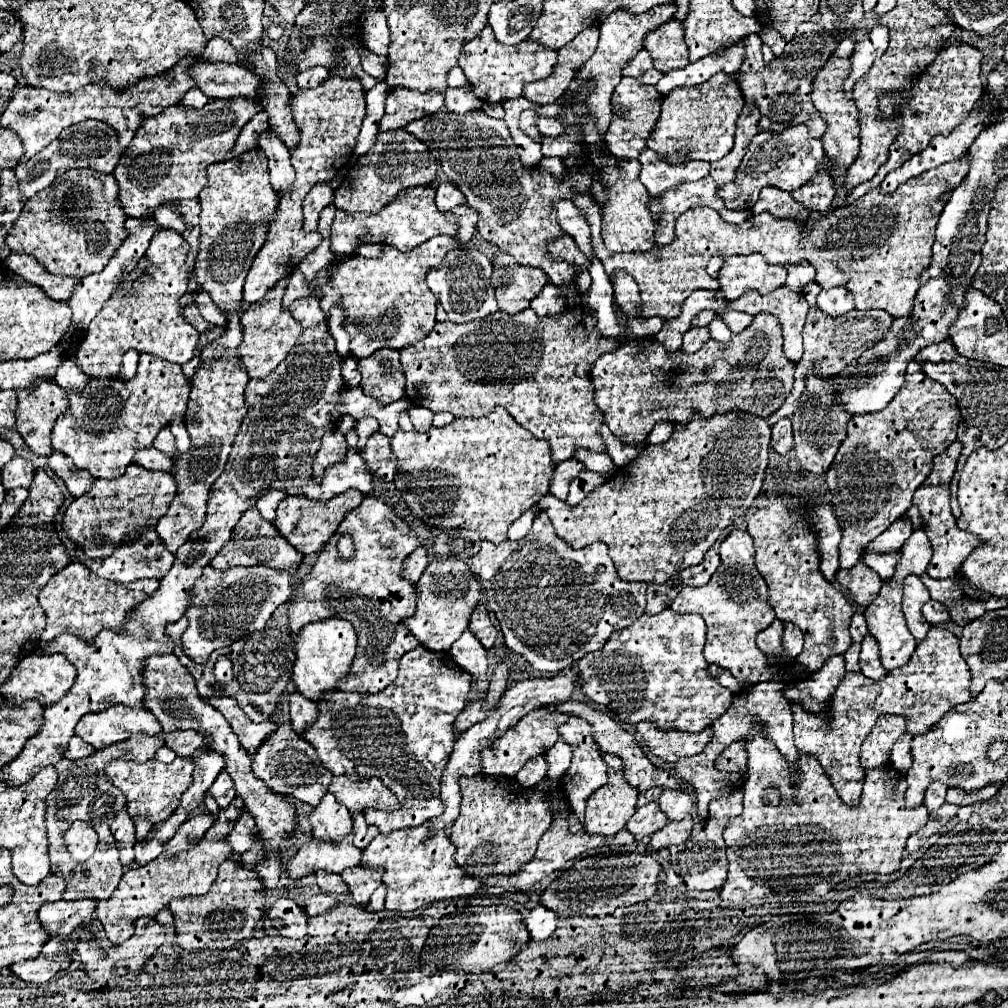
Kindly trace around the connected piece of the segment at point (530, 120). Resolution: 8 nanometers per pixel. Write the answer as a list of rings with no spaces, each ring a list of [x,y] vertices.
[[[522,111],[522,115],[520,115],[520,129],[530,137],[530,139],[534,139],[536,143],[540,143],[542,141],[542,135],[540,135],[540,131],[538,131],[538,127],[536,127],[536,113],[534,111]]]

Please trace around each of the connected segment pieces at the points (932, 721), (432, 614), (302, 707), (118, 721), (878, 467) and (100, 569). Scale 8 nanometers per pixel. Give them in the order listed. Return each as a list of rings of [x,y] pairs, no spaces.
[[[930,627],[928,637],[916,647],[912,659],[904,667],[890,671],[882,681],[870,681],[862,673],[846,673],[830,701],[828,721],[792,703],[794,741],[798,751],[810,753],[820,761],[838,797],[848,807],[856,807],[864,787],[864,769],[858,757],[860,745],[882,713],[902,715],[906,719],[906,731],[920,735],[932,729],[944,713],[966,703],[970,697],[970,671],[960,655],[958,637],[948,629]]]
[[[434,559],[420,581],[416,583],[418,589],[418,607],[416,613],[404,619],[404,625],[412,635],[418,637],[420,645],[428,647],[428,651],[448,651],[452,643],[468,629],[472,611],[480,605],[482,587],[476,585],[474,573],[468,573],[468,565],[460,559]]]
[[[292,693],[290,695],[290,723],[292,723],[292,729],[302,735],[304,729],[308,729],[308,725],[312,725],[312,721],[318,717],[318,709],[316,709],[316,703],[308,701],[302,693]]]
[[[114,705],[102,713],[88,713],[76,725],[76,735],[94,745],[96,751],[136,733],[158,735],[160,731],[162,727],[150,711],[132,709],[126,705]]]
[[[918,361],[908,363],[904,385],[884,411],[848,421],[848,435],[826,473],[832,507],[842,527],[842,569],[854,567],[862,559],[866,545],[912,505],[914,491],[932,471],[932,459],[956,439],[958,423],[956,399],[938,381],[928,379]]]
[[[148,529],[148,531],[144,531],[144,535],[138,541],[120,545],[116,549],[116,553],[112,557],[106,557],[104,561],[88,559],[82,549],[76,549],[76,559],[86,563],[96,575],[100,575],[104,579],[110,579],[110,581],[116,581],[116,583],[130,583],[130,581],[138,581],[138,579],[144,579],[144,577],[154,577],[154,579],[164,577],[164,573],[168,573],[168,569],[172,567],[174,555],[166,549],[166,545],[162,545],[156,531]]]

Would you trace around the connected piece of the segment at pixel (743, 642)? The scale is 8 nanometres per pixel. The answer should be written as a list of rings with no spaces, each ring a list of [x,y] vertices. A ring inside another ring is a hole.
[[[734,529],[720,543],[720,559],[722,563],[712,579],[704,587],[684,587],[674,599],[672,609],[678,613],[700,613],[704,617],[708,627],[704,657],[708,663],[728,669],[742,683],[772,681],[772,671],[766,669],[768,661],[756,647],[756,635],[764,631],[776,615],[766,603],[768,587],[754,567],[752,537],[742,529]]]

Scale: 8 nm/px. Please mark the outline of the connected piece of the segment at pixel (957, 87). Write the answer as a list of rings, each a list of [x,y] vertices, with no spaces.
[[[954,43],[948,49],[940,51],[934,65],[930,65],[930,71],[922,73],[920,79],[916,79],[916,85],[912,87],[912,93],[914,93],[912,101],[906,101],[900,109],[902,133],[898,135],[896,143],[892,143],[888,161],[878,169],[878,173],[870,181],[860,183],[846,197],[846,201],[842,205],[850,205],[856,199],[860,199],[862,195],[866,195],[870,189],[876,189],[892,169],[900,167],[912,155],[926,149],[932,137],[948,135],[962,123],[962,119],[974,109],[974,103],[984,95],[984,87],[980,81],[980,65],[982,65],[982,53],[972,45]]]

